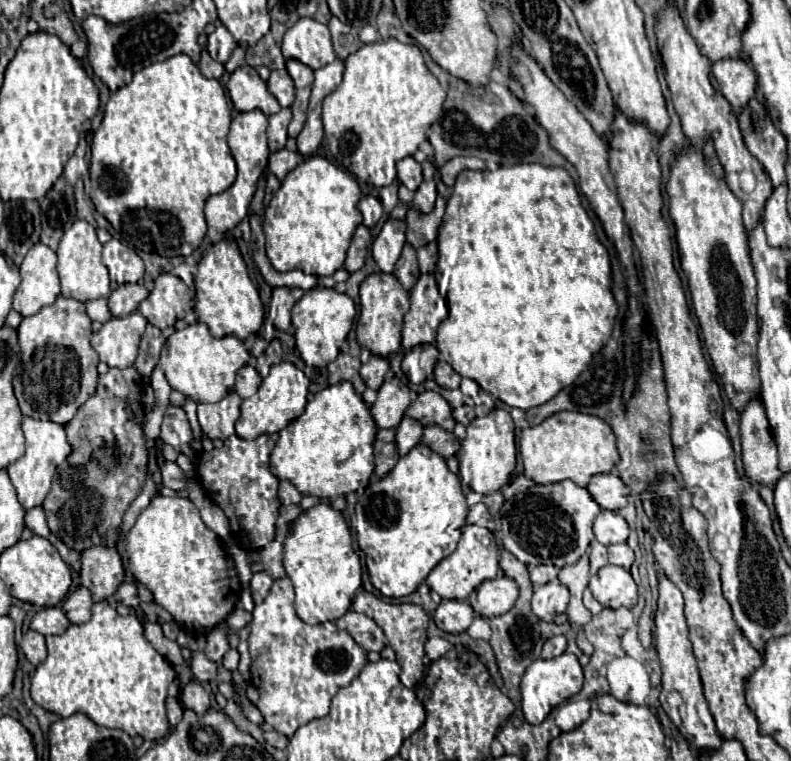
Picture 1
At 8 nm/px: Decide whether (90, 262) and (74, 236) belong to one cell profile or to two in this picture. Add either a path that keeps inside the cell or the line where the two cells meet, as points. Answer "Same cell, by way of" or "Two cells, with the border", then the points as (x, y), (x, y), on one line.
Same cell, by way of (77, 251)

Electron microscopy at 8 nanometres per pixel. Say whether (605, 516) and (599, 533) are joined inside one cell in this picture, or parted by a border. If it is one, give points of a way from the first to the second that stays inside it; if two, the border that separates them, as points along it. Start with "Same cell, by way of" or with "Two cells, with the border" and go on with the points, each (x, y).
Same cell, by way of (605, 524)

